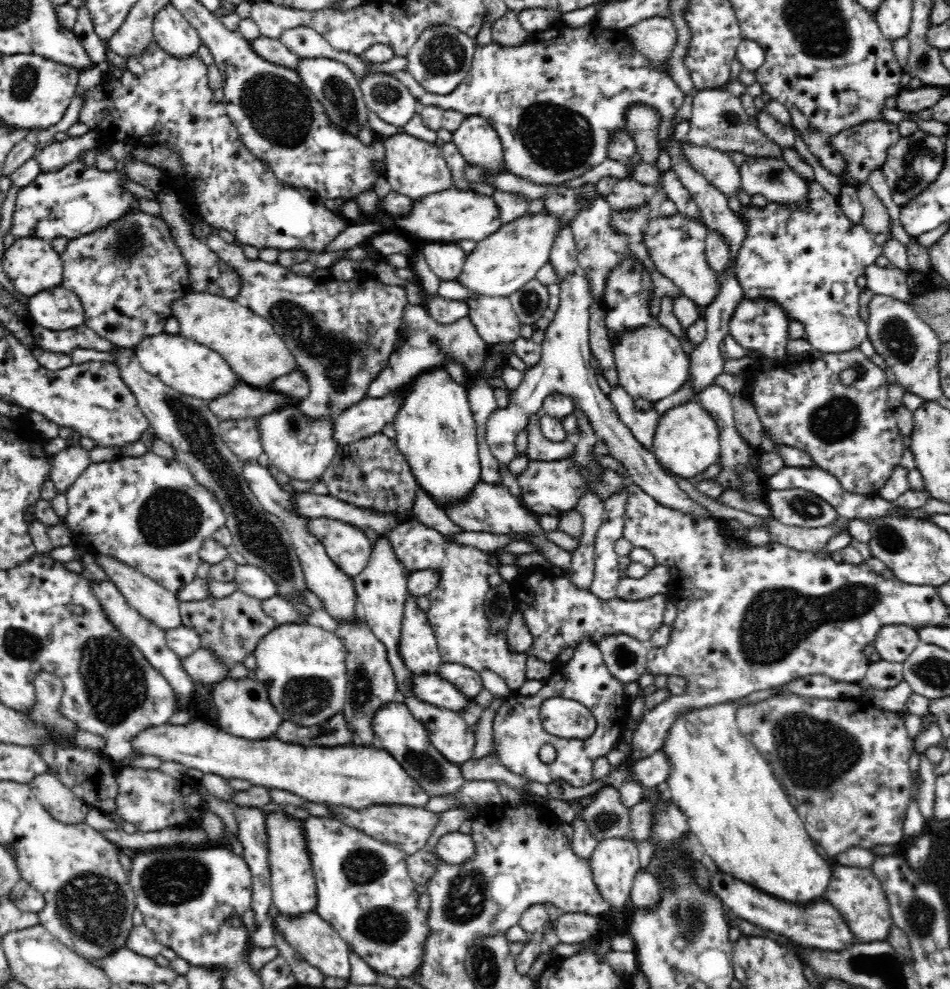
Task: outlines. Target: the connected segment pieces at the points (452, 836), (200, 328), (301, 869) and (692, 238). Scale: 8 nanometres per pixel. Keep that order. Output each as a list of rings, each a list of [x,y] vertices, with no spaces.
[[[456,831],[440,838],[434,852],[448,865],[461,865],[475,855],[476,845],[472,835]]]
[[[189,292],[171,305],[173,316],[179,320],[179,334],[220,354],[242,383],[273,391],[272,381],[297,370],[294,355],[276,334],[270,321],[256,315],[242,301]]]
[[[286,810],[268,812],[265,817],[273,905],[281,914],[290,916],[314,911],[317,904],[317,884],[307,843],[305,820],[294,817]]]
[[[677,213],[672,217],[657,217],[649,222],[643,242],[656,268],[672,280],[681,293],[690,298],[696,306],[706,308],[720,294],[722,274],[708,264],[705,253],[707,227]]]

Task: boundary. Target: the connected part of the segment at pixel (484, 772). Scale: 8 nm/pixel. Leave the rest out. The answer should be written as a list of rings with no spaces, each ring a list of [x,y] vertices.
[[[492,736],[492,752],[482,758],[472,758],[462,764],[462,775],[466,780],[492,780],[507,782],[515,789],[525,787],[529,781],[526,777],[509,772],[498,758],[495,738]]]

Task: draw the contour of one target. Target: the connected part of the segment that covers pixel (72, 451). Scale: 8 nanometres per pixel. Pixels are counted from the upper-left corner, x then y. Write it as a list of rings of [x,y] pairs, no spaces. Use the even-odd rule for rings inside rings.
[[[67,446],[52,456],[51,481],[58,493],[65,494],[91,462],[89,450],[81,446]]]

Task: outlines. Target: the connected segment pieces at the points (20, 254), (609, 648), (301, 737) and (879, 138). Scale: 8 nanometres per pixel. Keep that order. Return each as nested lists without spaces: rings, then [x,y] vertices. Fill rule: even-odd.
[[[34,236],[19,238],[3,254],[3,271],[14,289],[26,298],[62,284],[63,260],[51,241]]]
[[[607,633],[602,636],[597,645],[603,654],[608,670],[620,682],[634,682],[645,674],[649,652],[636,638],[624,633],[616,635]]]
[[[340,712],[314,727],[302,727],[292,721],[283,720],[271,738],[305,747],[333,747],[348,745],[352,740],[352,731]]]
[[[868,121],[855,127],[850,127],[840,131],[832,137],[832,147],[844,157],[845,174],[849,184],[855,184],[860,187],[866,184],[870,172],[874,168],[881,168],[887,160],[887,153],[892,146],[895,146],[901,140],[901,134],[897,124],[890,121]]]

